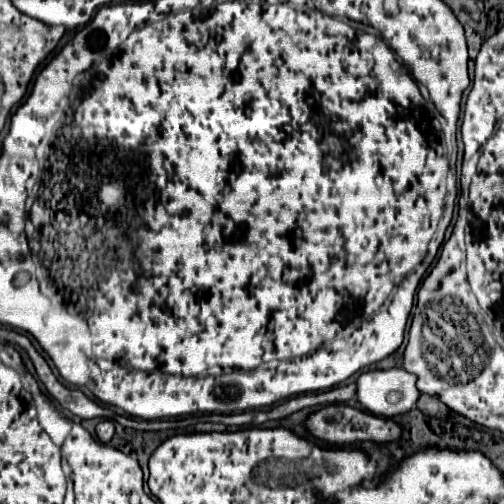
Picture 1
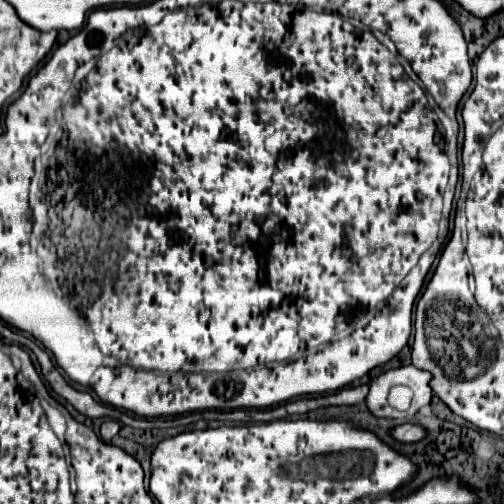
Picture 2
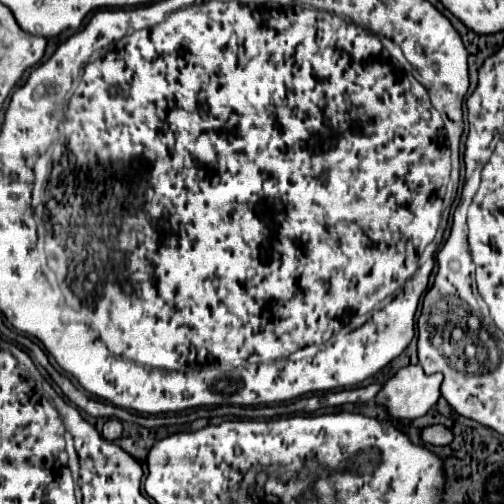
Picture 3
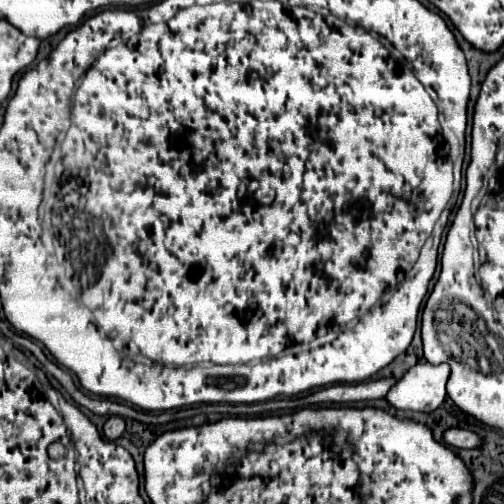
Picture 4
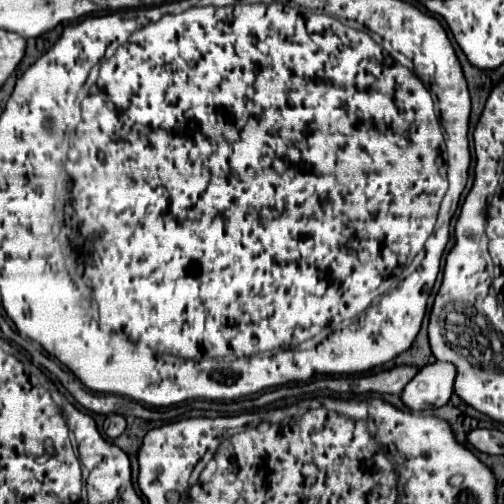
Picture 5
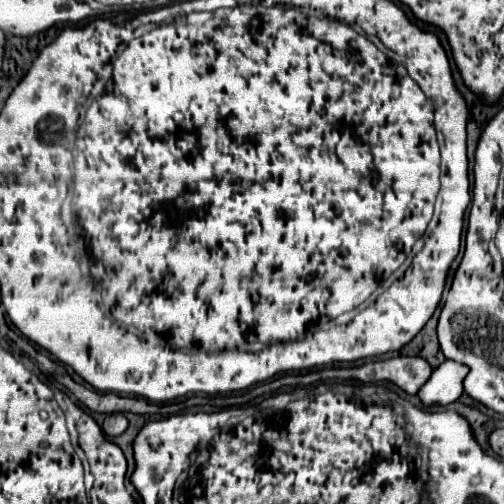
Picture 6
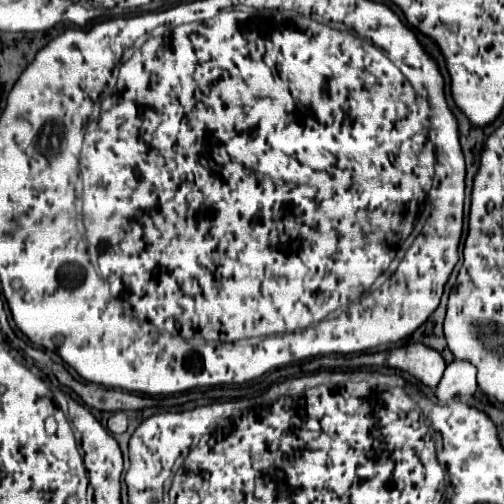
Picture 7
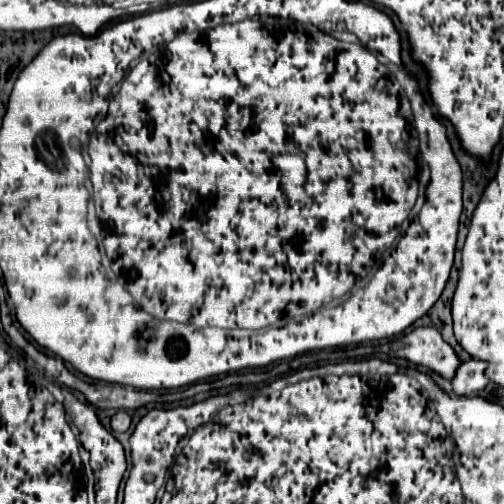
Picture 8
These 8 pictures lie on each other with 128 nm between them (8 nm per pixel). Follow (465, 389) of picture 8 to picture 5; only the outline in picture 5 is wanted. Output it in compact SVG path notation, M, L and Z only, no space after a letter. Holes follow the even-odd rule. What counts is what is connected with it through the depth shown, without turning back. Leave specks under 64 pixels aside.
M434 362L424 368L408 382L402 392L402 402L410 410L428 410L444 406L454 392L456 366L450 362Z

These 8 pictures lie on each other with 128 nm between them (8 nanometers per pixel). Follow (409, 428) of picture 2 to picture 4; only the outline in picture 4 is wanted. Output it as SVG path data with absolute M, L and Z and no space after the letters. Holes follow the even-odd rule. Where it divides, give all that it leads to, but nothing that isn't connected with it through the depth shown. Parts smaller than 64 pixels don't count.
M462 428L446 430L444 440L446 440L446 444L456 446L456 448L480 448L480 444L482 444L482 438L476 432L462 430Z

